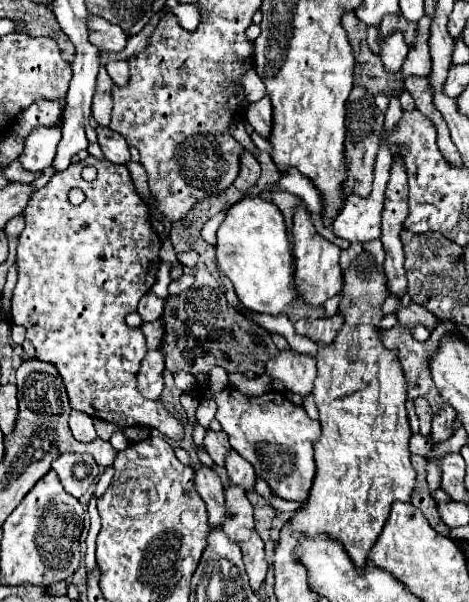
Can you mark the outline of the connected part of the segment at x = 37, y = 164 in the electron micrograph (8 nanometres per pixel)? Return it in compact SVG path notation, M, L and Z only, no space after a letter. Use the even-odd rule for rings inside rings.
M63 121L51 127L37 127L29 133L29 137L25 139L25 149L19 157L21 165L27 171L43 171L51 165L61 141L61 125Z

